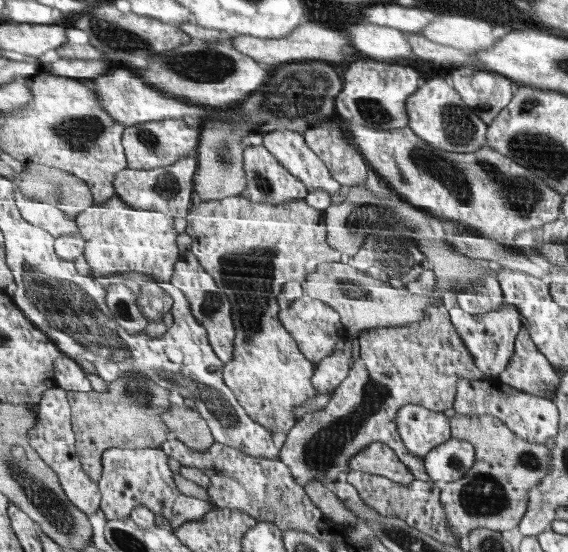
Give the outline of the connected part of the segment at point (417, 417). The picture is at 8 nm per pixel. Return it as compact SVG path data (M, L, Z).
M407 404L397 416L399 433L407 448L425 458L434 448L453 438L451 419L419 404Z

